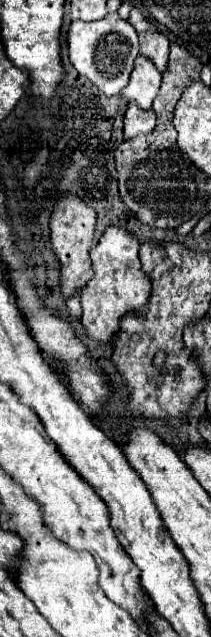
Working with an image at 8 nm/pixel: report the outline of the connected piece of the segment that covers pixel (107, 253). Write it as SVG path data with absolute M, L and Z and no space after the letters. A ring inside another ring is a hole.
M118 226L106 228L100 242L90 250L92 256L92 268L94 278L88 282L88 286L82 290L82 326L86 330L86 336L94 342L108 344L112 342L114 334L120 328L120 320L126 314L144 316L148 310L150 300L150 278L140 270L140 258L138 258L138 240L130 232Z

